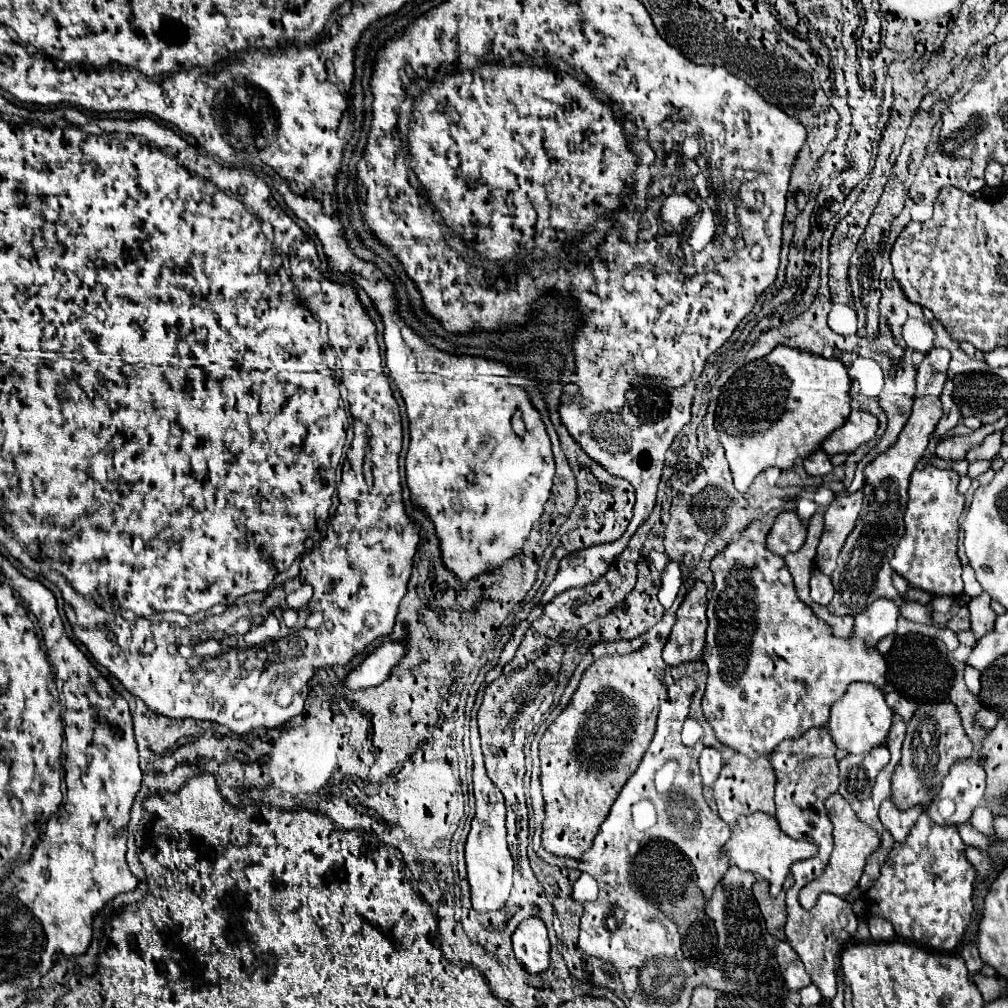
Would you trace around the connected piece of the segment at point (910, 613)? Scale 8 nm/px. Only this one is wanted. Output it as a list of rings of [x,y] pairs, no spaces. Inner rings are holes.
[[[905,598],[905,606],[901,608],[901,614],[903,614],[905,618],[913,620],[913,622],[933,624],[933,616],[931,616],[931,612],[929,612],[925,606],[921,606],[919,602],[911,602],[911,600],[907,600],[907,598]]]

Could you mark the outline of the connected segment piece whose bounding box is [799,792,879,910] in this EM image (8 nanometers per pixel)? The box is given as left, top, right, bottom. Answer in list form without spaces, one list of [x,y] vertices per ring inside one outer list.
[[[839,792],[831,794],[825,800],[825,812],[827,812],[829,820],[833,822],[833,842],[835,842],[835,846],[833,846],[831,860],[829,860],[827,868],[823,870],[823,874],[819,878],[815,878],[813,882],[809,882],[807,886],[803,886],[801,892],[799,892],[799,902],[805,910],[811,910],[815,906],[819,894],[823,894],[823,892],[831,892],[831,894],[841,896],[841,898],[847,896],[851,892],[851,888],[857,886],[857,882],[861,878],[861,872],[863,872],[863,866],[865,866],[865,860],[869,858],[871,852],[875,852],[879,848],[877,832],[871,826],[863,824],[855,816],[853,808],[849,806],[849,802],[845,798],[841,798]]]

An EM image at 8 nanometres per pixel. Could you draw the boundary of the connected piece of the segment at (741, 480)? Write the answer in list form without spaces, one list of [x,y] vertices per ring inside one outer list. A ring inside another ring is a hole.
[[[777,346],[771,354],[739,368],[721,388],[715,412],[715,428],[725,448],[735,488],[739,492],[745,492],[753,478],[765,468],[777,466],[781,470],[787,470],[795,464],[795,460],[803,460],[813,454],[813,450],[817,450],[833,430],[841,428],[847,422],[847,416],[851,412],[849,388],[851,380],[841,360],[815,356],[809,352],[793,350],[789,346]]]

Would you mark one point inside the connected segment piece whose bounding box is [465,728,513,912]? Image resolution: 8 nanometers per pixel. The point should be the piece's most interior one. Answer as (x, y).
(489, 865)

